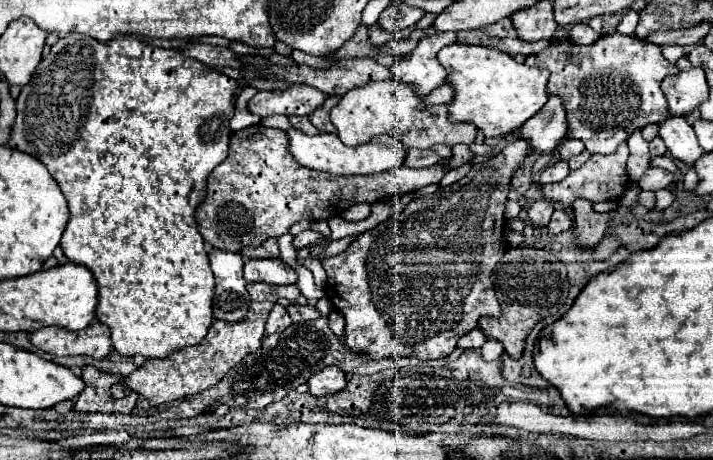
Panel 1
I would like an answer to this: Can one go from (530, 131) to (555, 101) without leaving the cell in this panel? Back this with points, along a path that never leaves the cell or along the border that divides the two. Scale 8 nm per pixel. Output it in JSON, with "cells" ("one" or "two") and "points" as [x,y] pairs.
{"cells":"one","points":[[546,119]]}

